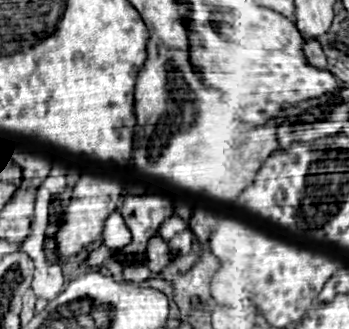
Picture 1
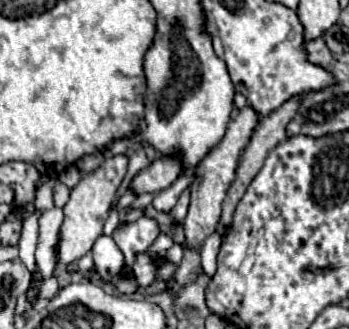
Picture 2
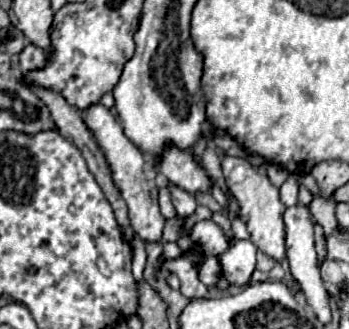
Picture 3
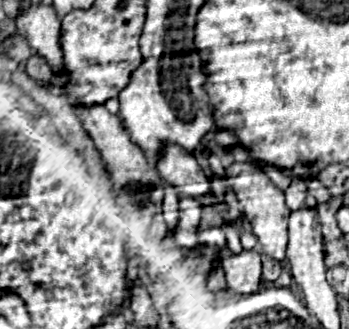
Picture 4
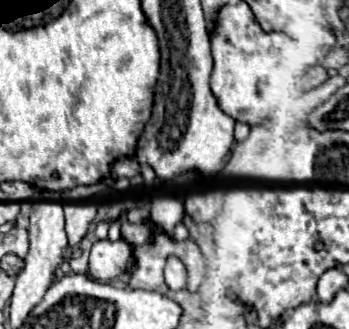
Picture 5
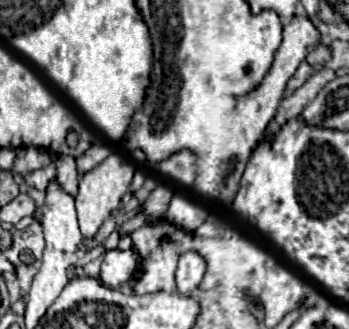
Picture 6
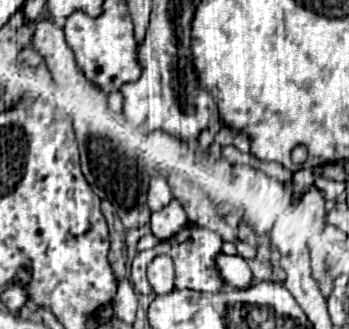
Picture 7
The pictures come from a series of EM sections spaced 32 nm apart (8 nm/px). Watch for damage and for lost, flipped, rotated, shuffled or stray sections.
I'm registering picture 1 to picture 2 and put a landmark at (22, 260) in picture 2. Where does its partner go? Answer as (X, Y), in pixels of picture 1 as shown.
(28, 252)

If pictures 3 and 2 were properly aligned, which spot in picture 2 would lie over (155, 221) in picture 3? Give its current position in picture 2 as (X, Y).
(193, 221)

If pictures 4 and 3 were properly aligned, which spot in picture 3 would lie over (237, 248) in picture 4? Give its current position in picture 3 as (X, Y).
(232, 242)

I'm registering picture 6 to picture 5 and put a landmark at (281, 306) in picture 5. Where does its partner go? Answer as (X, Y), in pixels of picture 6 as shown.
(289, 310)

